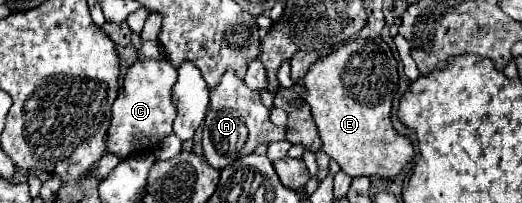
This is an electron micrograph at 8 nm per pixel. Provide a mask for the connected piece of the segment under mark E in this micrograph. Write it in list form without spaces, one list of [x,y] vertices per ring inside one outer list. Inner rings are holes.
[[[355,39],[341,45],[337,51],[321,57],[303,77],[307,87],[307,103],[313,111],[313,121],[323,141],[323,151],[339,163],[351,177],[395,177],[407,163],[413,161],[413,145],[409,137],[399,135],[391,125],[391,103],[397,93],[397,59],[391,47],[381,39]]]

